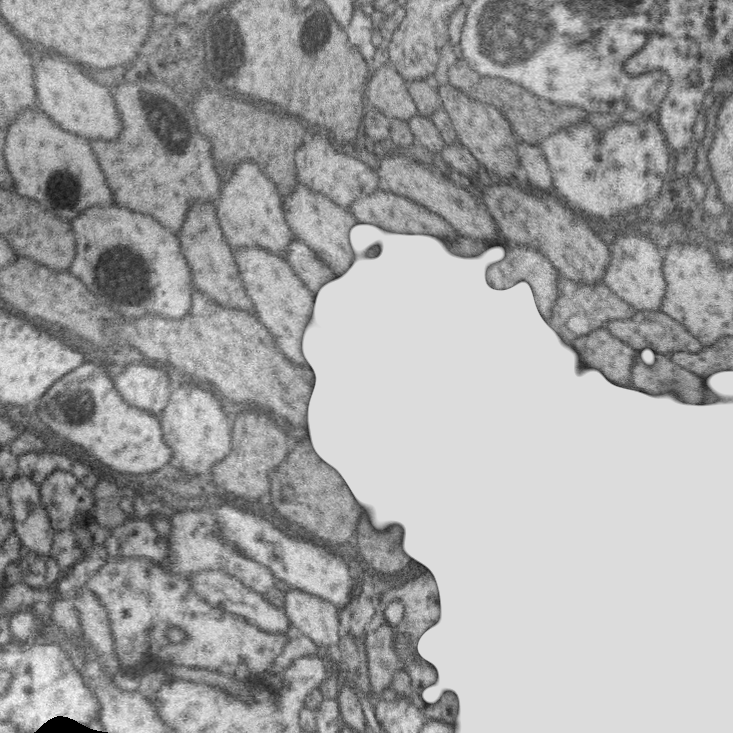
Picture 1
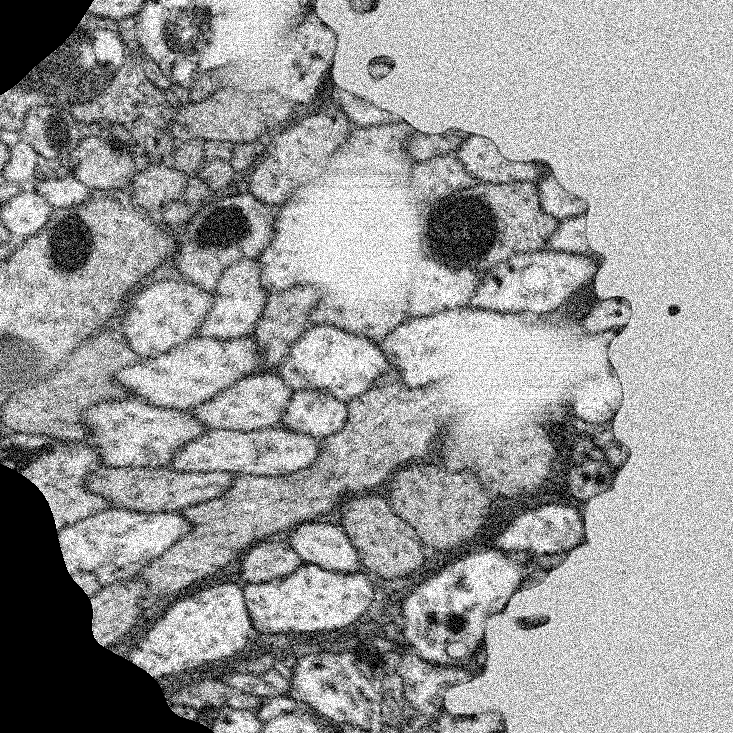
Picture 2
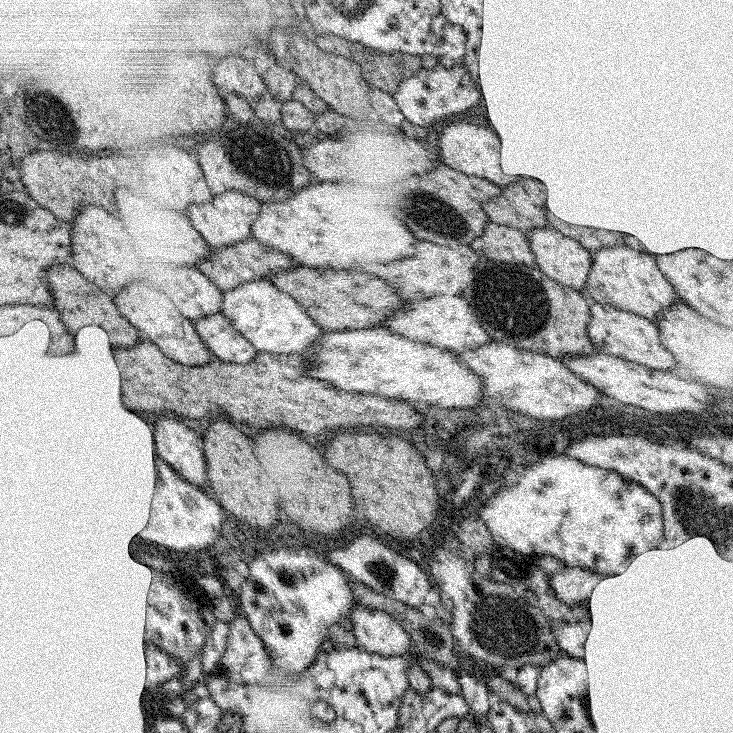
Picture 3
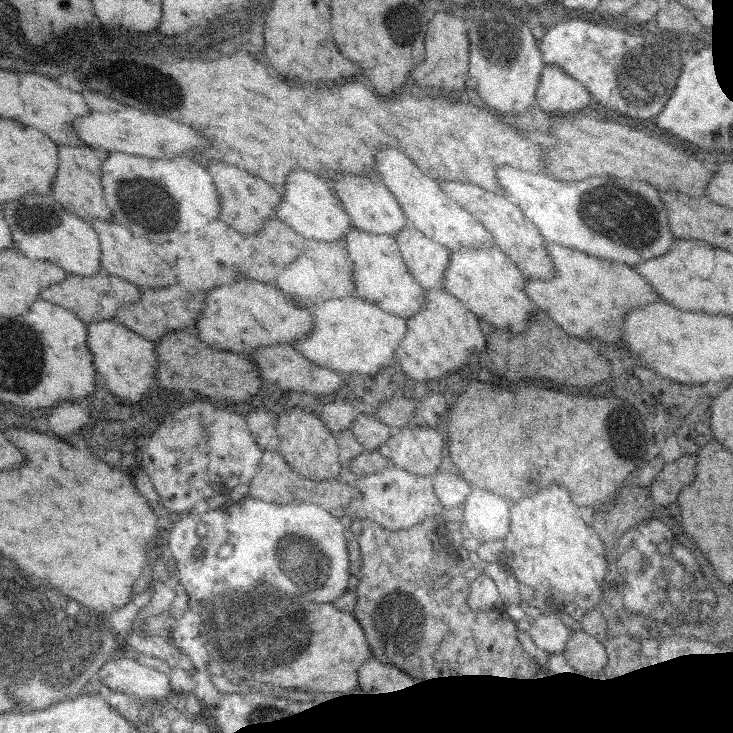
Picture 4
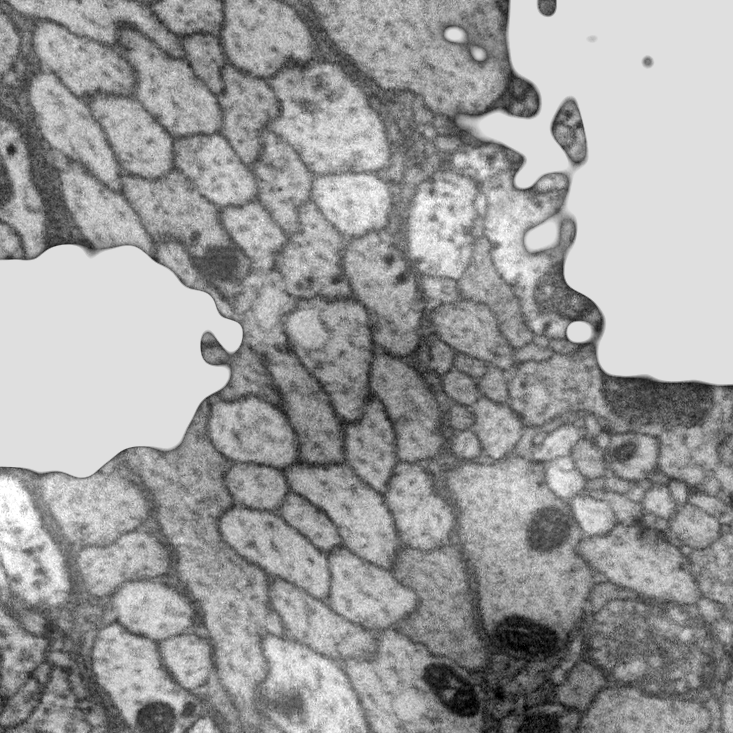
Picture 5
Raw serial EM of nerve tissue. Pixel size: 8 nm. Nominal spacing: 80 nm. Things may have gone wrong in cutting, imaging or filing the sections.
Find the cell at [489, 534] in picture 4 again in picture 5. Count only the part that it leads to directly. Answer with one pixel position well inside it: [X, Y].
[596, 520]

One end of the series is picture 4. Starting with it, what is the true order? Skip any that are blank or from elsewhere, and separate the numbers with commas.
4, 1, 5, 2, 3

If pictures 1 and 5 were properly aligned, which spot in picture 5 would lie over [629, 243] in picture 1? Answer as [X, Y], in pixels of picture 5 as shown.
[375, 201]

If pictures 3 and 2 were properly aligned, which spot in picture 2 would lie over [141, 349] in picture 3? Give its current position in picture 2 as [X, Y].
[222, 489]

